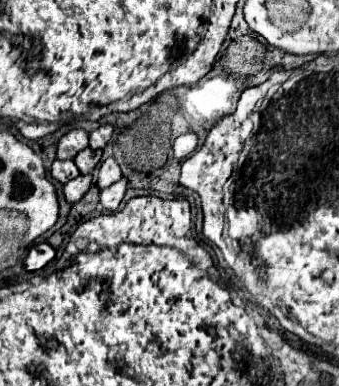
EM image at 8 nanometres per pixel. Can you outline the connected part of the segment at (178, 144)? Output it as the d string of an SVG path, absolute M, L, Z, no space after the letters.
M188 132L177 137L173 143L173 156L177 160L183 160L193 153L198 146L197 135L193 132Z

